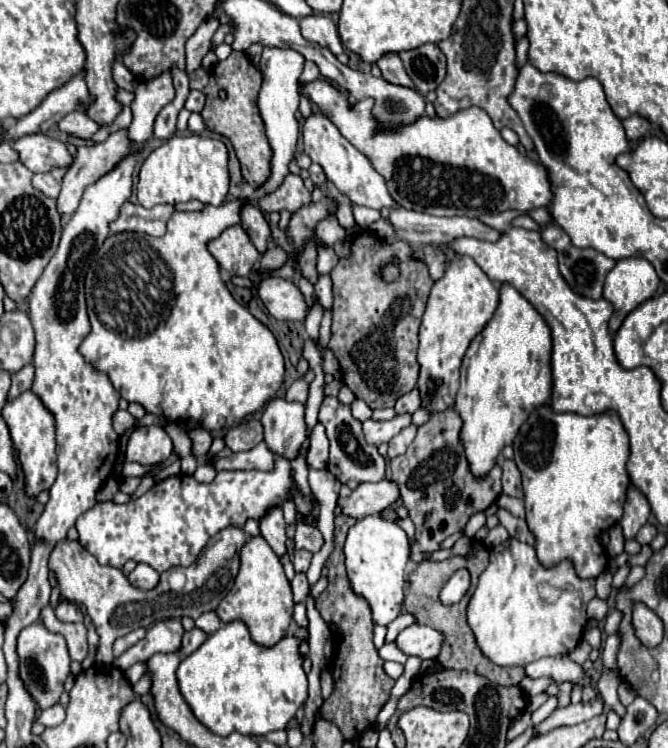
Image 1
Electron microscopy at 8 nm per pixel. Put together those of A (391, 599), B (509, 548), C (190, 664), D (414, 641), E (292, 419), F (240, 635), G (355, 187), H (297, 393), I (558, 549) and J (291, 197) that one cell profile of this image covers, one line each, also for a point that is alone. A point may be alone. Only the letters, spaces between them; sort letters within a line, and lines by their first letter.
A
B
C F
D
E
G
H
I
J

